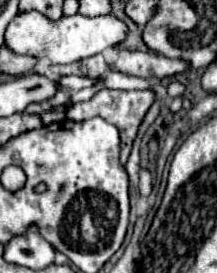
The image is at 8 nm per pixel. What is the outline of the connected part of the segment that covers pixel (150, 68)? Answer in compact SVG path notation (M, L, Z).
M120 49L118 61L112 63L112 69L136 75L136 77L156 77L156 79L166 79L166 77L176 77L188 69L188 61L184 59L168 59L164 55L156 55L152 51L126 51Z

